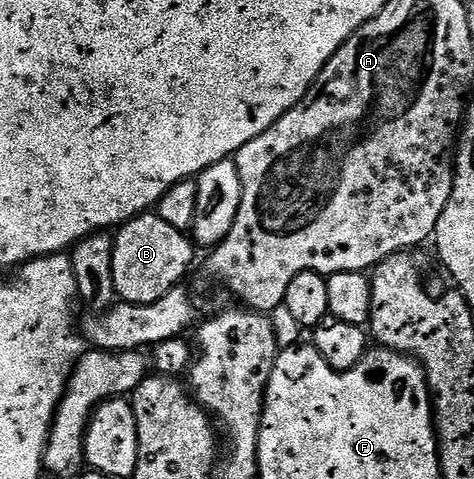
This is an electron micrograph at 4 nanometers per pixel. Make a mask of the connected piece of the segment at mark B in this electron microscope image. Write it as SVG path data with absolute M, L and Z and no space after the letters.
M146 212L126 222L116 231L113 239L115 260L115 288L118 299L131 304L151 304L167 292L182 285L185 273L193 262L195 243L188 233L171 228L160 213Z

